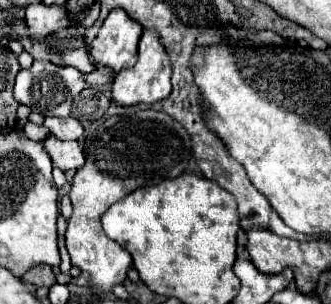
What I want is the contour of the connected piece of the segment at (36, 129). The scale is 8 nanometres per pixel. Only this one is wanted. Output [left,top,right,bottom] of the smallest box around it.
[23,121,49,143]

